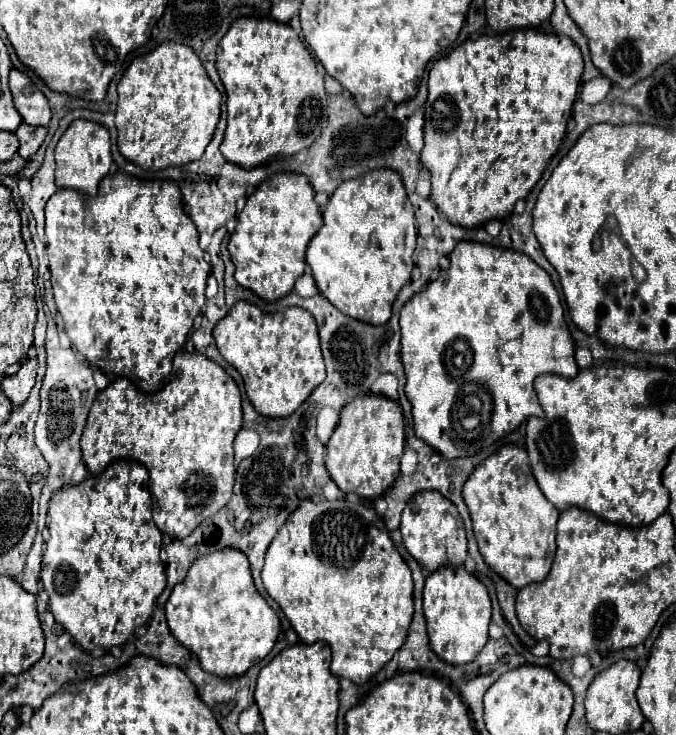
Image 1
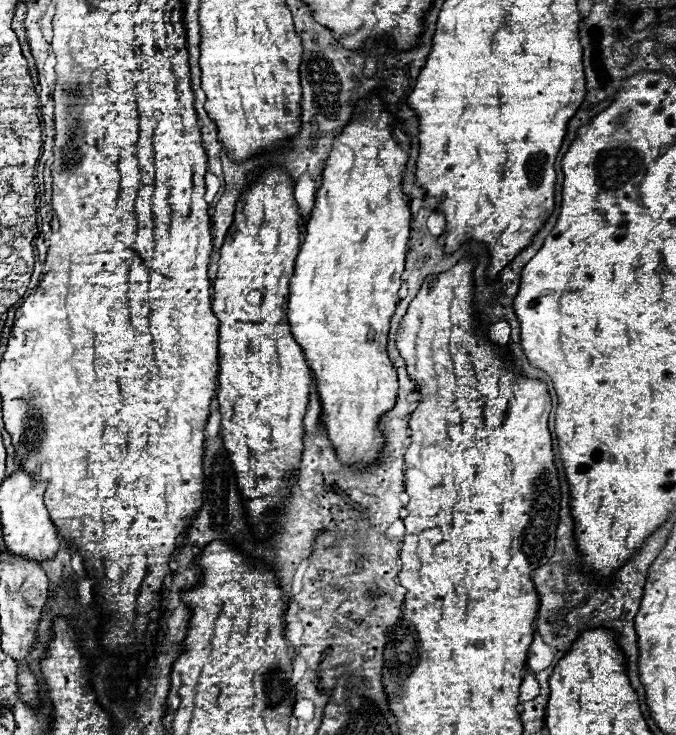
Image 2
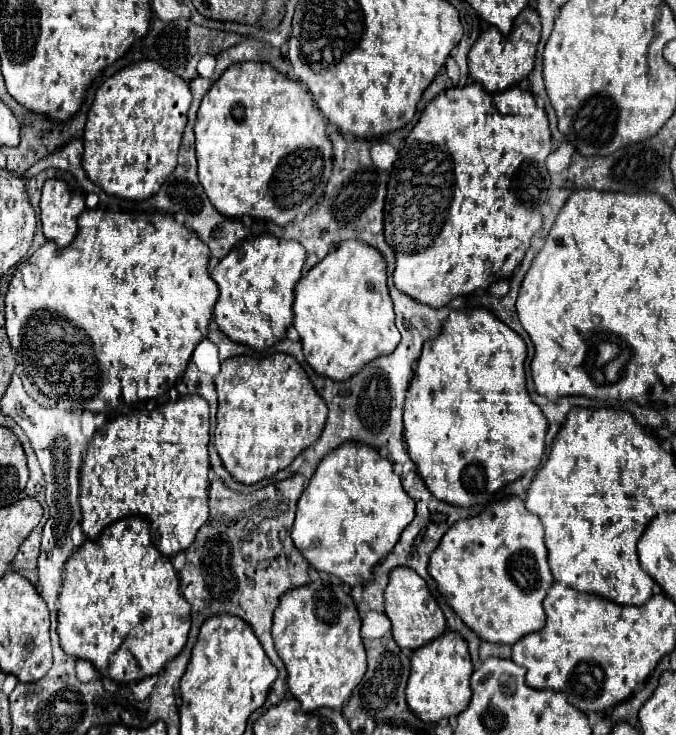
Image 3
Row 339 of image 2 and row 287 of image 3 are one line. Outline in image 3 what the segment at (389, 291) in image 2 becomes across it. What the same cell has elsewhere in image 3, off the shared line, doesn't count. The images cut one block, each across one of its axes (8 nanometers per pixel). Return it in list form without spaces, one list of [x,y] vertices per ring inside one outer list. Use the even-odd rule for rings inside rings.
[[[360,240],[338,244],[336,250],[310,268],[294,288],[292,308],[292,324],[300,334],[306,362],[332,380],[354,376],[364,364],[390,354],[400,342],[392,298],[386,288],[386,260],[376,248],[360,244]]]

